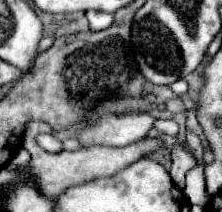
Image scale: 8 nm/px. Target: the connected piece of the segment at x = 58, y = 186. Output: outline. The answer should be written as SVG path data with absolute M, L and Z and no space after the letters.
M143 138L139 142L133 142L129 146L123 148L109 148L109 146L93 146L93 148L79 148L73 152L57 152L57 154L49 154L45 150L41 150L37 144L33 144L33 156L31 162L27 164L29 170L33 170L33 176L37 178L37 186L41 192L49 194L49 196L59 196L63 194L69 186L79 186L97 178L105 178L105 176L113 176L117 172L121 172L125 166L131 166L133 162L137 162L139 158L145 158L153 152L159 152L165 148L165 142L161 138Z

